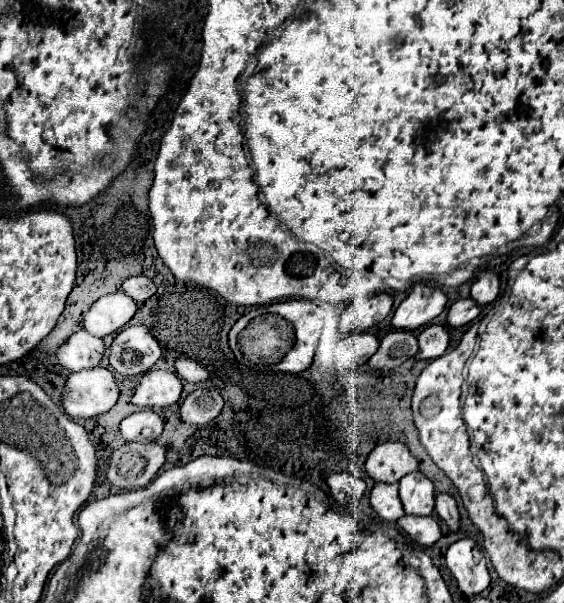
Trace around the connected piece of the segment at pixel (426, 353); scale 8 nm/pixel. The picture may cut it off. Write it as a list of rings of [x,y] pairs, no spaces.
[[[432,324],[418,334],[418,360],[434,360],[442,356],[448,348],[448,330],[444,326]]]

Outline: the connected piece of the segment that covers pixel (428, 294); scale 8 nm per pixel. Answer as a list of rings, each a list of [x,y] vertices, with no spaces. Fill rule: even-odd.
[[[414,284],[412,292],[400,302],[392,316],[396,330],[414,332],[434,320],[446,306],[446,296],[428,284]]]

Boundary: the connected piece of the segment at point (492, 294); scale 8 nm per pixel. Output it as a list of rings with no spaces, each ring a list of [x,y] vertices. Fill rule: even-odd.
[[[480,272],[476,280],[472,282],[470,298],[476,300],[478,306],[484,306],[484,304],[490,304],[498,296],[498,290],[500,290],[498,276],[494,272]]]

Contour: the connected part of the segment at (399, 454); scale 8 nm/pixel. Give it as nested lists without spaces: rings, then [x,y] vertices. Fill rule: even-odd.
[[[384,442],[376,446],[366,460],[366,472],[378,482],[398,482],[402,476],[418,470],[416,456],[402,442]]]

